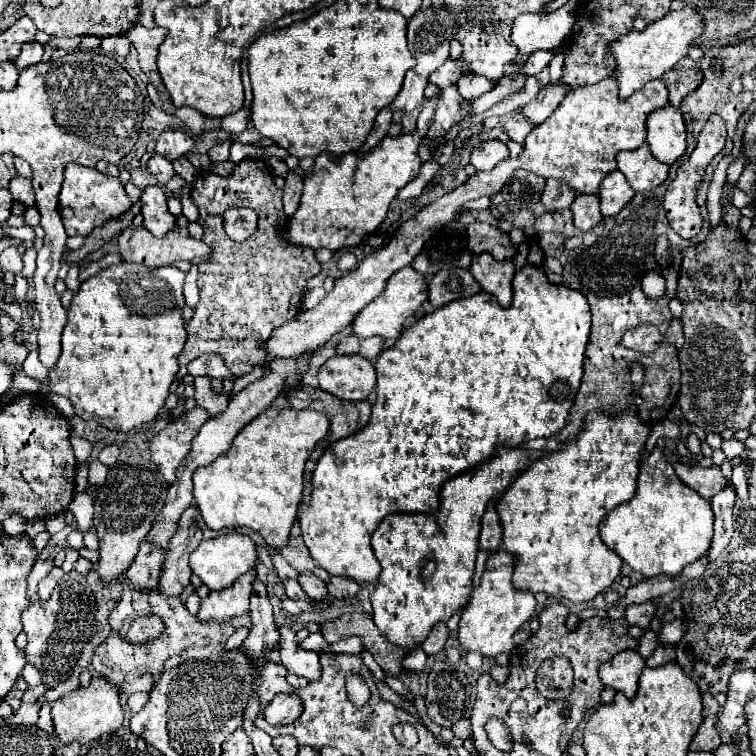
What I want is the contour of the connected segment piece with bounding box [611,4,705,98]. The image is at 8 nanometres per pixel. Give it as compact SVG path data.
M685 4L681 10L671 10L661 20L651 22L643 32L633 30L633 32L625 34L621 40L613 42L611 52L615 52L615 58L619 64L613 76L619 82L619 96L627 98L635 90L641 90L649 80L661 78L681 58L685 58L689 54L689 48L703 34L703 30L705 30L705 22L699 14L699 8Z

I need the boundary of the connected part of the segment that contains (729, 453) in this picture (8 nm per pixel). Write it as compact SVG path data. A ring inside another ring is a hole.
M731 438L731 440L725 440L721 444L721 450L723 450L723 454L725 454L727 460L733 460L733 458L737 458L737 456L743 454L745 446L743 446L743 442L737 442L735 438Z

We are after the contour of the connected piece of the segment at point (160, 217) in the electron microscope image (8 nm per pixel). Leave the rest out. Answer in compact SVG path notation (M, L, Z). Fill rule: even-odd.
M147 186L147 188L141 192L141 214L143 214L143 218L145 218L143 226L145 226L153 236L157 236L157 238L161 238L161 236L165 236L167 232L175 230L175 216L169 214L169 210L167 210L167 196L165 196L165 192L163 192L161 186Z

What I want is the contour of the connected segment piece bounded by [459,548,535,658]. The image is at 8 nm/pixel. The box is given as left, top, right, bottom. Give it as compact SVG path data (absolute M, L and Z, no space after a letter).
M495 550L489 554L481 584L473 590L469 604L465 606L459 622L459 640L465 650L477 650L483 656L495 658L501 652L513 650L513 634L527 622L535 612L535 596L525 590L517 590L511 584L511 574L515 568L515 556L507 550Z

